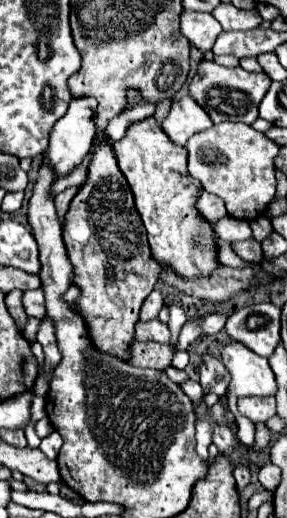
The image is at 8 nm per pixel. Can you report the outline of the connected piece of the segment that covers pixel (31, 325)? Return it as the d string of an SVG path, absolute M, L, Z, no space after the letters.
M29 318L29 320L25 322L23 336L25 336L29 342L35 342L35 336L37 336L37 330L39 330L39 326L41 326L41 320L37 320L37 318Z

